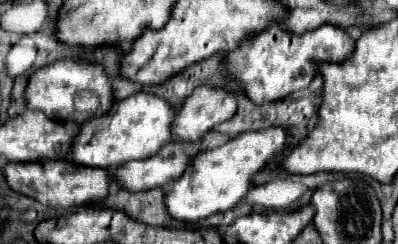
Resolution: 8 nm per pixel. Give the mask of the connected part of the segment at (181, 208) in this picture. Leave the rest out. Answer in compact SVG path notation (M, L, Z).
M268 127L262 131L250 131L228 139L218 149L196 153L188 169L178 179L174 179L172 187L164 193L164 205L168 209L168 215L176 221L196 223L214 213L232 209L252 189L252 177L268 163L274 153L284 147L284 141L284 129Z

